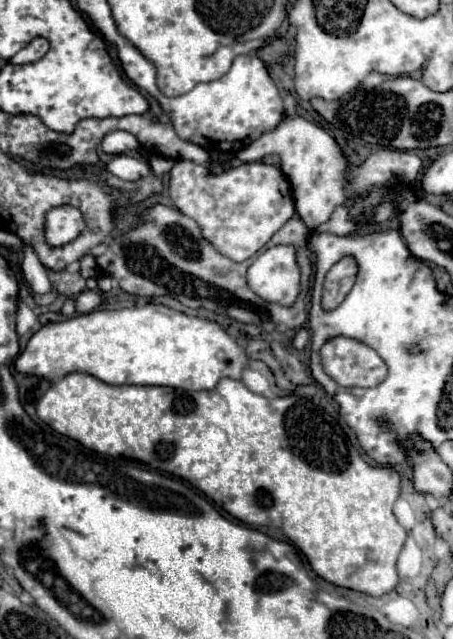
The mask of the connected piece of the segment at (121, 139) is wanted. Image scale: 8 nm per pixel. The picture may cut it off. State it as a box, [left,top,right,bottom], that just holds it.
[102,131,140,155]

